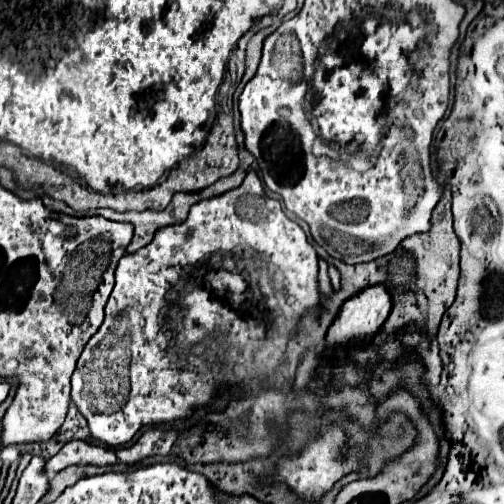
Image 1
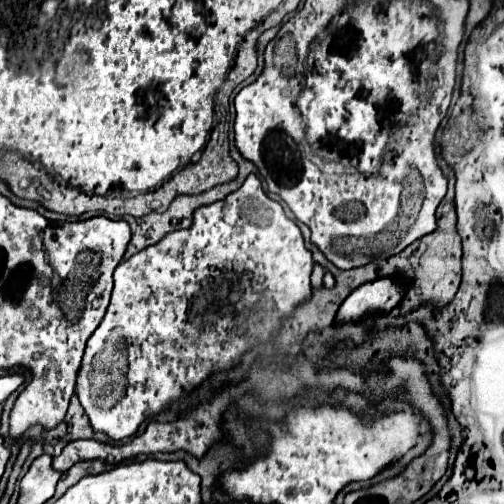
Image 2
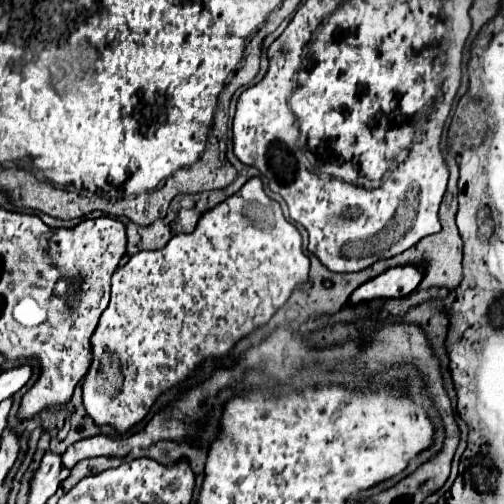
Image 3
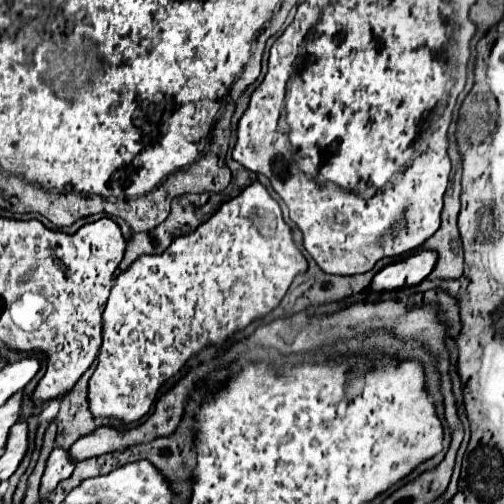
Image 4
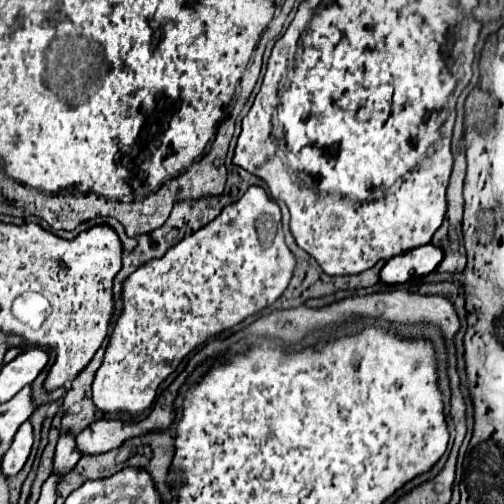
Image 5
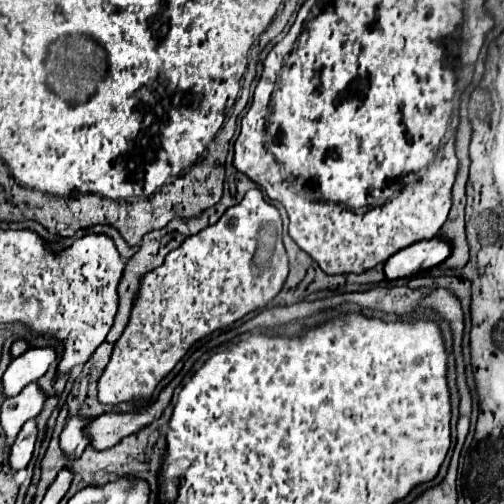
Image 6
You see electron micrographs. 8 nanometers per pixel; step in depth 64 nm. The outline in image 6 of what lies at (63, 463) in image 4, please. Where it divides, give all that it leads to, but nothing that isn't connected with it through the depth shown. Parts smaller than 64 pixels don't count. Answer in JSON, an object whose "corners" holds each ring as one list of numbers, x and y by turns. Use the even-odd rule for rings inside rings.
{"corners":[[70,418,66,422,66,428,60,434,60,448,62,448,64,456,80,458,80,454,88,446,88,438,82,432,88,422,90,420,82,420,82,418]]}

